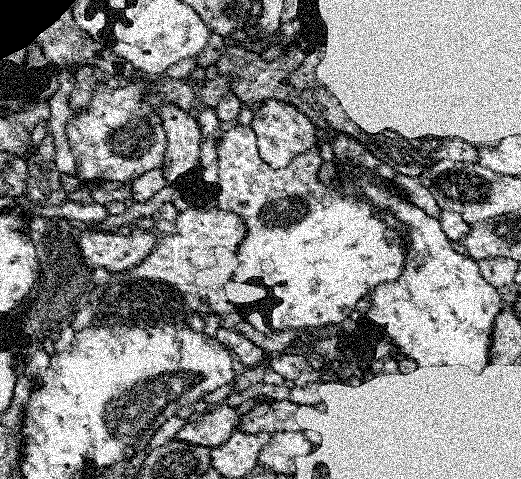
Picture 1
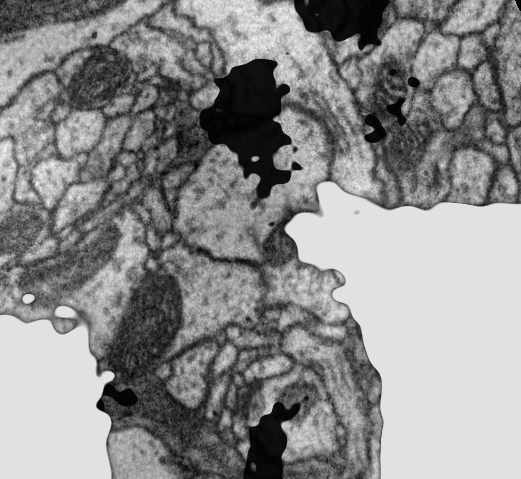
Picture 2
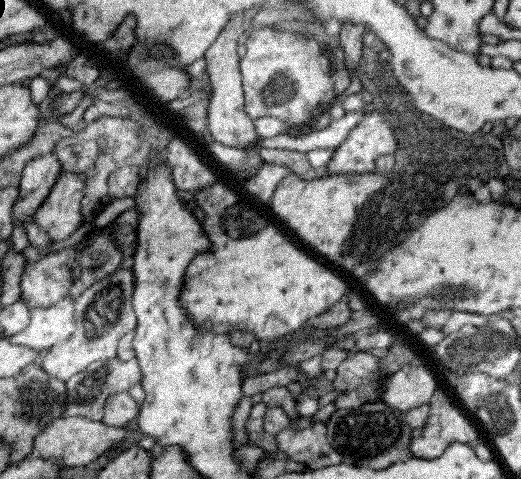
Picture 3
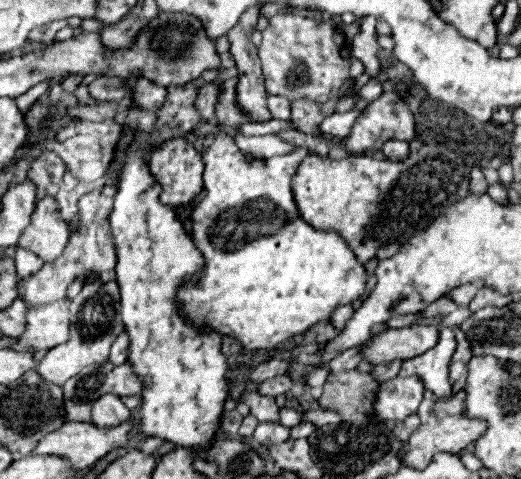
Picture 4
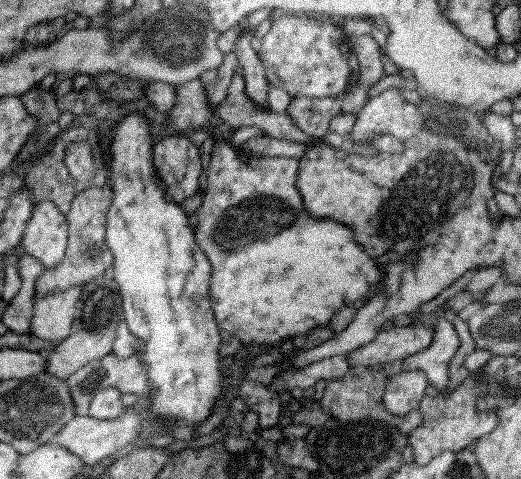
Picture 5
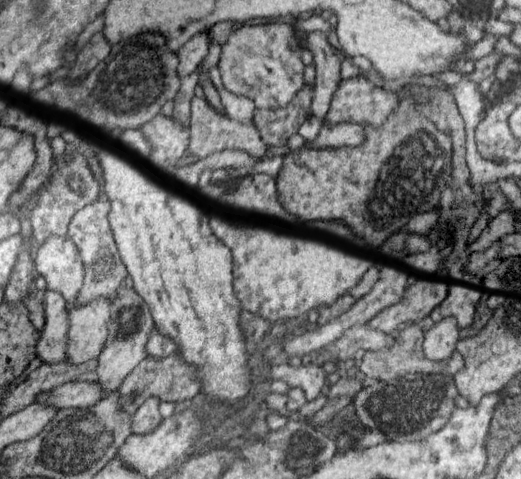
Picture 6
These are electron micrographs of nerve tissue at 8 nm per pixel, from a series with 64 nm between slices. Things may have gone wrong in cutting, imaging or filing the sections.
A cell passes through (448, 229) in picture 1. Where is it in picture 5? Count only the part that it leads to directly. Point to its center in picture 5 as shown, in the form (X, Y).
(126, 345)

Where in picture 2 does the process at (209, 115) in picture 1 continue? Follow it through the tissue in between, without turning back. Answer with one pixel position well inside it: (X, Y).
(337, 332)

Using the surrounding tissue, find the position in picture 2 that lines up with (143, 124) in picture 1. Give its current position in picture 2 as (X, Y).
(318, 394)

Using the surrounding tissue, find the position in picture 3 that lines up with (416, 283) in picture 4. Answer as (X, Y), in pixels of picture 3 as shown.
(399, 299)

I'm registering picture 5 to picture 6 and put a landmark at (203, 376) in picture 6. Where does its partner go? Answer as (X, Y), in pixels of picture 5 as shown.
(167, 374)

